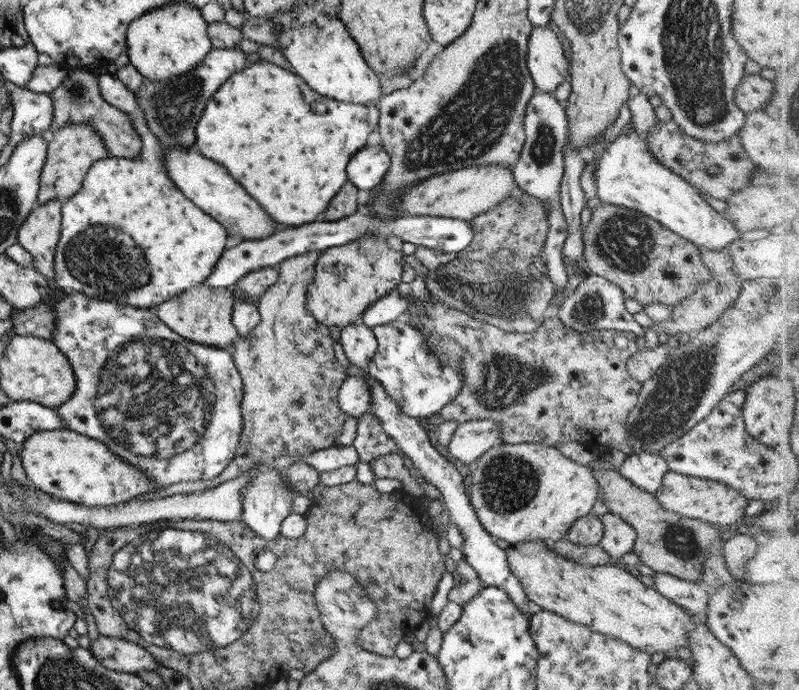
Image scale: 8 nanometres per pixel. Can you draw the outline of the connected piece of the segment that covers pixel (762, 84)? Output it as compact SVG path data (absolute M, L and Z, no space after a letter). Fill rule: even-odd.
M750 68L734 90L734 105L745 114L761 111L769 104L773 85L769 74Z

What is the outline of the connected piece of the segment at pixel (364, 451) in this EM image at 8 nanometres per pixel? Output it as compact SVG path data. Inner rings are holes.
M365 413L356 418L352 445L357 451L358 462L369 463L378 456L398 452L398 447L390 441L390 436L382 431L379 419Z

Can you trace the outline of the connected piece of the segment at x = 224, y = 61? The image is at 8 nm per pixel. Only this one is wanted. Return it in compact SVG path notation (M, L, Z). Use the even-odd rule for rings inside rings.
M212 48L195 68L186 71L185 74L159 82L143 78L135 96L144 116L141 120L145 122L145 128L165 147L175 145L186 149L193 146L195 124L201 116L205 100L209 99L234 72L245 68L245 55L238 48Z

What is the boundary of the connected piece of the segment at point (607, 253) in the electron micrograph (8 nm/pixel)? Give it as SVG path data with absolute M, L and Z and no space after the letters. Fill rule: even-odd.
M599 203L590 212L590 219L582 232L582 241L587 275L600 276L612 282L622 290L625 299L631 298L642 306L649 303L675 306L683 298L693 294L700 282L711 278L709 269L699 259L699 251L692 242L636 210Z

